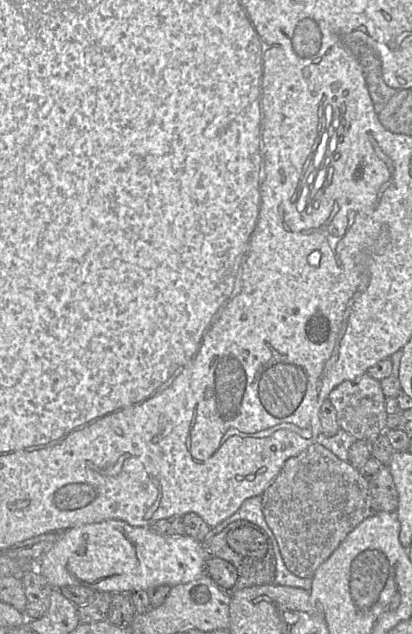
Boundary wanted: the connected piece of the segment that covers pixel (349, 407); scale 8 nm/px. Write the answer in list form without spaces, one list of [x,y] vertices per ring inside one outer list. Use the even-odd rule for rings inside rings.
[[[368,373],[352,380],[346,380],[336,386],[329,399],[337,412],[340,429],[345,430],[357,440],[369,440],[385,432],[388,413],[385,407],[386,396],[379,380]]]

